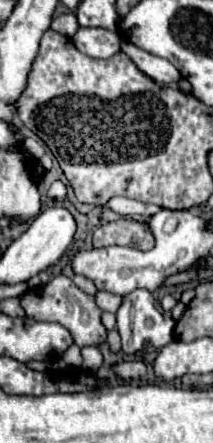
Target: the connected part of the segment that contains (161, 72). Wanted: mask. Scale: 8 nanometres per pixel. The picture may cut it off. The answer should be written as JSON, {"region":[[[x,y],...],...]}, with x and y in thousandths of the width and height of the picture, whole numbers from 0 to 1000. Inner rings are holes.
{"region":[[[573,95],[573,117],[601,122],[620,131],[620,140],[685,167],[704,172],[732,190],[836,190],[854,181],[854,167],[836,163],[836,153],[817,144],[798,144],[770,131],[714,126],[704,117],[629,104],[620,95]]]}

